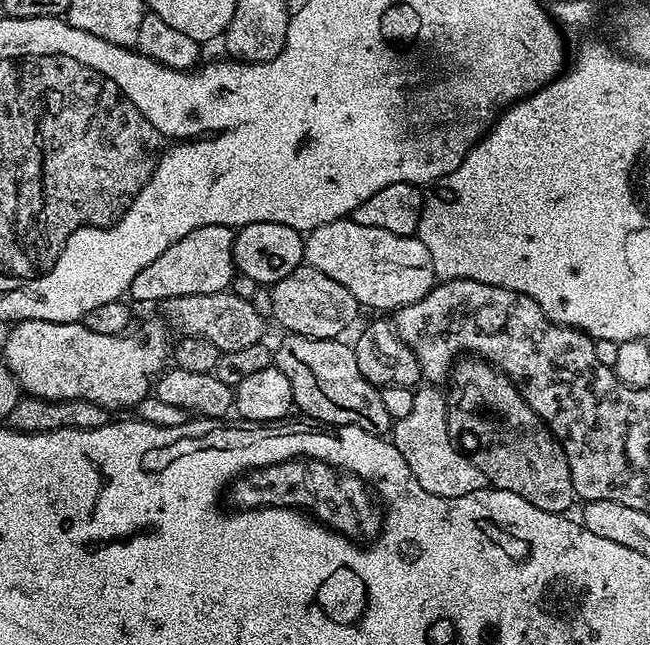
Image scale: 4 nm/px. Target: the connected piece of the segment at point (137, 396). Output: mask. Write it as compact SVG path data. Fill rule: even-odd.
M21 320L9 327L2 358L29 396L85 400L109 410L132 410L150 395L154 381L165 371L170 344L168 348L168 332L156 320L145 326L144 340L128 335L94 334L83 322Z

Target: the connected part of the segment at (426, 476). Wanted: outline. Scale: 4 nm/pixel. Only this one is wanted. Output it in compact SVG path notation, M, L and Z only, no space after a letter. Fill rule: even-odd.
M420 386L414 391L414 406L406 418L395 421L390 429L392 445L406 458L410 474L426 490L438 498L462 498L462 494L474 494L489 487L486 474L474 466L474 462L456 449L457 441L448 429L448 396L439 387Z

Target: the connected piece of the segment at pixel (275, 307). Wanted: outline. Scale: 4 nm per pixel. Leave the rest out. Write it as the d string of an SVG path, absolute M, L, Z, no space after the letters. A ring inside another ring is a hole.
M301 266L294 274L286 274L282 282L271 285L272 314L271 319L277 320L284 327L285 333L319 340L334 340L343 337L344 331L356 320L356 315L362 312L362 305L356 301L354 294L334 282L334 278L326 278L322 270L314 270Z

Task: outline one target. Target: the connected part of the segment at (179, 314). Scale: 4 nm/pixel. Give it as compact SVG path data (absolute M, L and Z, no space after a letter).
M232 291L219 292L218 294L190 294L163 301L162 308L170 319L176 323L176 328L188 338L209 340L218 346L221 354L230 351L246 350L248 346L263 341L265 317L254 310L251 300L238 298Z

